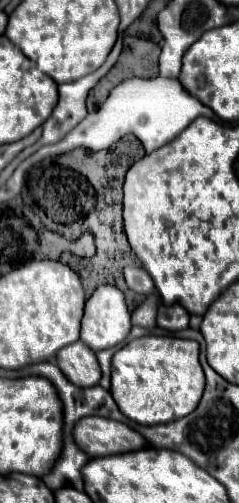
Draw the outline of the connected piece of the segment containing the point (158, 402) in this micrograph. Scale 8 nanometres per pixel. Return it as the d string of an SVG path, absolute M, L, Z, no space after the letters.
M148 335L126 343L112 359L110 391L120 411L140 425L170 423L192 413L198 407L206 383L198 355L200 345L192 339Z

